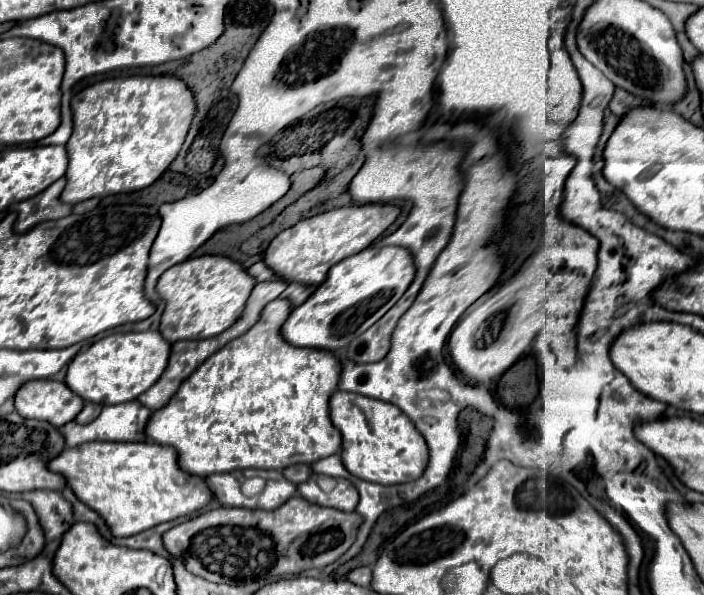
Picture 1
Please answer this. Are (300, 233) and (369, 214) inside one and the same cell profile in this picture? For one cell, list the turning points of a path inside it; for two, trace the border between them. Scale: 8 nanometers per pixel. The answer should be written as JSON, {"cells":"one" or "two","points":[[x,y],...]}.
{"cells":"one","points":[[305,227]]}

